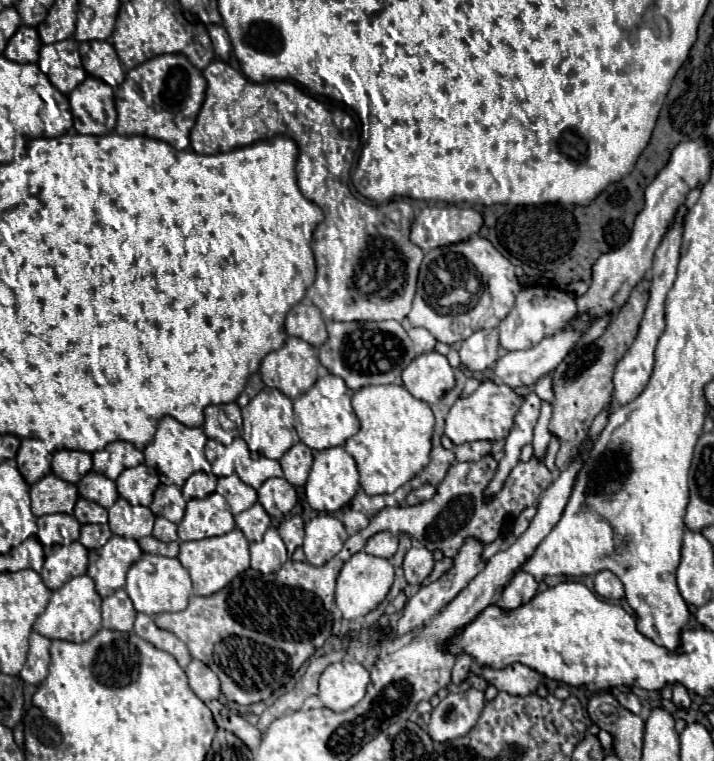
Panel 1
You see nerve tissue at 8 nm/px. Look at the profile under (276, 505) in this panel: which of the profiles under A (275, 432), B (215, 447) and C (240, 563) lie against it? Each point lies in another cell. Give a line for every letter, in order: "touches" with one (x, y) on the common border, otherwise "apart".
A: apart
B: touches (268, 479)
C: apart

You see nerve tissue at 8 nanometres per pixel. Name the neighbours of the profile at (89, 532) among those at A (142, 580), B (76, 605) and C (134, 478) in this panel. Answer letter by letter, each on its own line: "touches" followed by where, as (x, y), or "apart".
A: apart
B: apart
C: apart

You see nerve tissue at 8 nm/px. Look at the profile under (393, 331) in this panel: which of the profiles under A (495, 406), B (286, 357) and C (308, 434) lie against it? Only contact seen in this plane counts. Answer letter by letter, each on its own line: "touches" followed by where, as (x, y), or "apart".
A: apart
B: touches (321, 362)
C: touches (341, 379)

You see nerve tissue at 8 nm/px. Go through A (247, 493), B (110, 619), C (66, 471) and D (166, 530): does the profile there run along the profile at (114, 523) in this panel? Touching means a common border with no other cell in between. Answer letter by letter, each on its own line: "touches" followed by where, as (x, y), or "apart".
A: apart
B: apart
C: apart
D: touches (153, 525)

